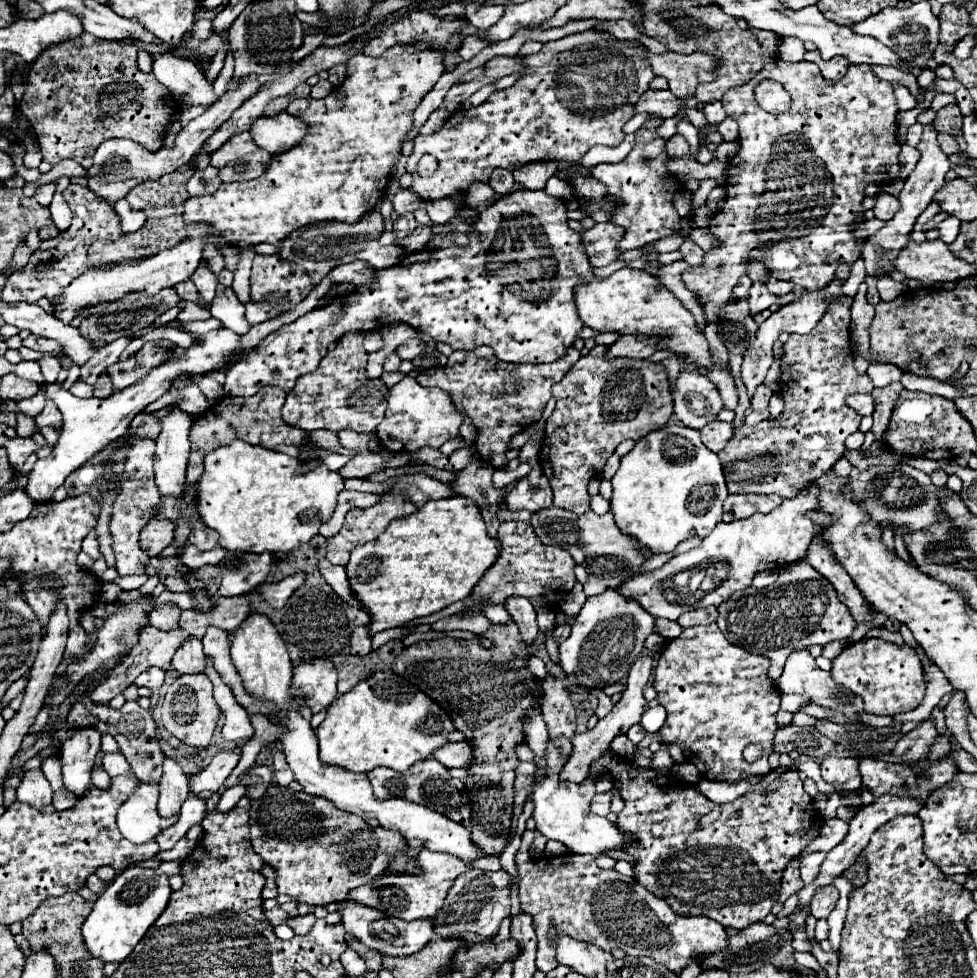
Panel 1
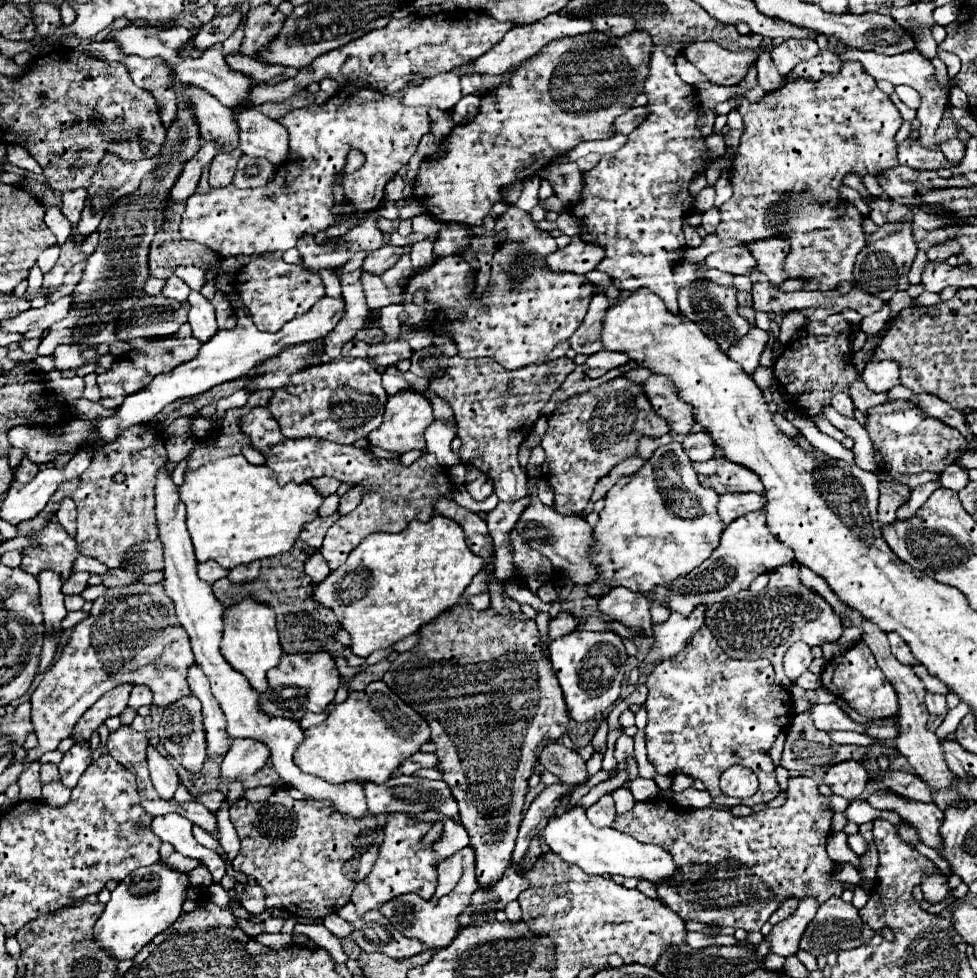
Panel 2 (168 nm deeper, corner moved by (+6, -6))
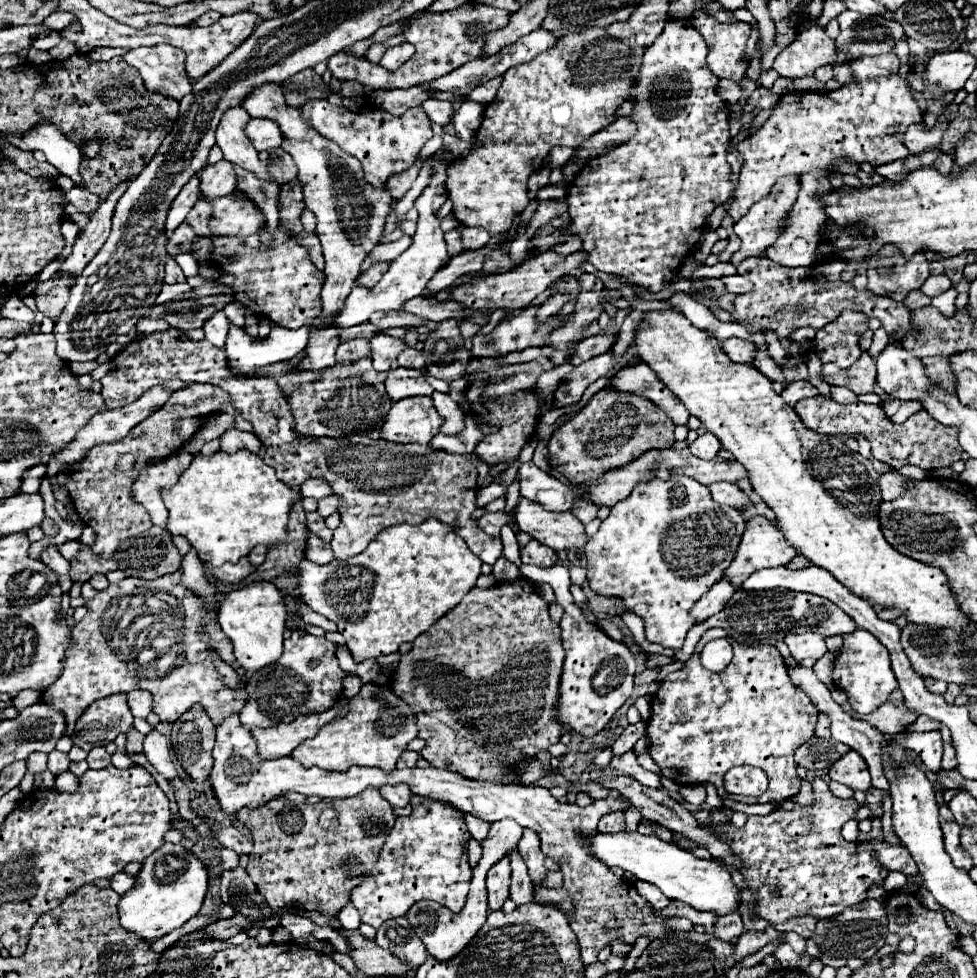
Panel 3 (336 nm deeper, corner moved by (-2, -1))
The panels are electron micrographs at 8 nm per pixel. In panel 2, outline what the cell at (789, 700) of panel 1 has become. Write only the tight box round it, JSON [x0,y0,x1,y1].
[812,704,870,734]

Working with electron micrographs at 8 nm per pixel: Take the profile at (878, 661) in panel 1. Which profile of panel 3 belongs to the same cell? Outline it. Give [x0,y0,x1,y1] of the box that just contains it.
[834,629,898,713]

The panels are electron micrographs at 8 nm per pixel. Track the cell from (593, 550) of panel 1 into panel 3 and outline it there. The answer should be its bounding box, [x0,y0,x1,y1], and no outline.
[516,499,588,567]

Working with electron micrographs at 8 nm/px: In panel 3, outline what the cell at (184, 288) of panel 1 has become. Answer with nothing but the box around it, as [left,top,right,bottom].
[164,259,186,285]

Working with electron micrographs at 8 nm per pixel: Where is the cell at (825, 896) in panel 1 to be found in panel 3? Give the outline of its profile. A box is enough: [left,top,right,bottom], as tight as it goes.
[812,899,886,959]

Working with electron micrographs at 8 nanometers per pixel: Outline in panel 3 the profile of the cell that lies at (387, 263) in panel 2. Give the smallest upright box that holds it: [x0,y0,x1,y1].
[358,263,388,287]

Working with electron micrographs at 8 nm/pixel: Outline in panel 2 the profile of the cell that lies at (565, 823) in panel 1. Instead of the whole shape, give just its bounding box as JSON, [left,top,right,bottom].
[542,808,678,884]

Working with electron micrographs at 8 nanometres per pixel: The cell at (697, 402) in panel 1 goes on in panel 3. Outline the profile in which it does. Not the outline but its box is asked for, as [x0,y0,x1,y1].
[612,361,690,425]

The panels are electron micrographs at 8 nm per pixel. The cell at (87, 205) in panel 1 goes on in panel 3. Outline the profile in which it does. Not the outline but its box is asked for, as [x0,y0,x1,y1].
[66,187,100,213]

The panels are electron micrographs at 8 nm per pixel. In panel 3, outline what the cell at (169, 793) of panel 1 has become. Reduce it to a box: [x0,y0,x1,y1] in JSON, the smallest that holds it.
[144,729,178,781]

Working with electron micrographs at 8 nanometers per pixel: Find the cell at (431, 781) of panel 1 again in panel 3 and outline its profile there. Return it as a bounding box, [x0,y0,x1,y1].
[380,785,412,807]

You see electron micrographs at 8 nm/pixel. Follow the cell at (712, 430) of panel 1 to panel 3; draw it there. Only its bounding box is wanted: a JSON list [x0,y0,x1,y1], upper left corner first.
[688,433,720,459]

